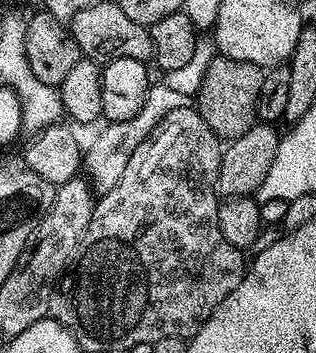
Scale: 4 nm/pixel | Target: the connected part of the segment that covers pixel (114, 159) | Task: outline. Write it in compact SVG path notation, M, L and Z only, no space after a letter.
M154 83L149 86L147 95L134 117L105 124L104 129L91 141L89 147L87 144L82 159L83 166L86 169L90 168L92 173L90 181L95 190L105 194L117 186L122 177L122 172L126 171L126 164L130 161L130 155L145 141L150 131L170 111L178 110L184 106L193 106L193 103L194 99L190 93L188 95L174 87Z

